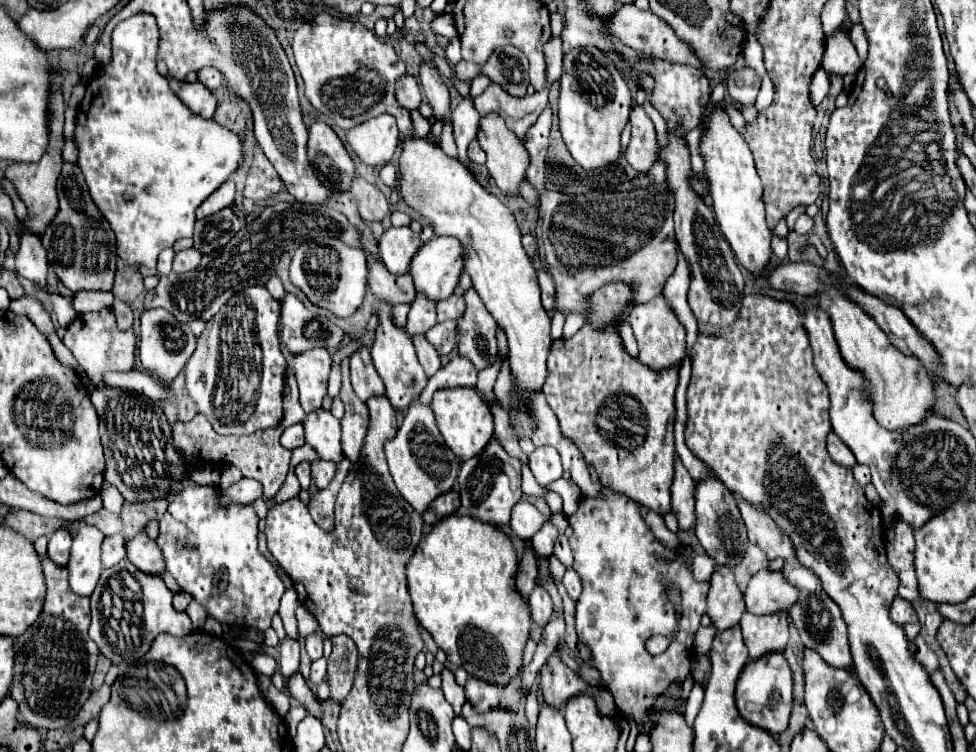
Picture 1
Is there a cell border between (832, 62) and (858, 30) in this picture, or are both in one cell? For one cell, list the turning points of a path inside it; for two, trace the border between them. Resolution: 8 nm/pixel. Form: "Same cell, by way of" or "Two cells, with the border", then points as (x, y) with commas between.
Two cells, with the border (848, 29), (850, 39), (854, 44), (855, 50), (858, 52), (858, 57), (863, 62)

